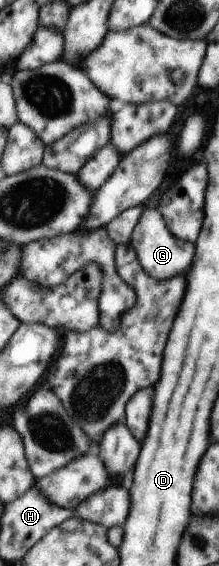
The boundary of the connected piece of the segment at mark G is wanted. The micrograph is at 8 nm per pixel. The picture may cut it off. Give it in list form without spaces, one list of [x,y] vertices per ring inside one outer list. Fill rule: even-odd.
[[[155,206],[143,207],[129,243],[135,250],[142,269],[157,280],[169,280],[173,276],[183,274],[195,256],[195,246],[189,242],[179,242],[179,238],[171,234]]]

